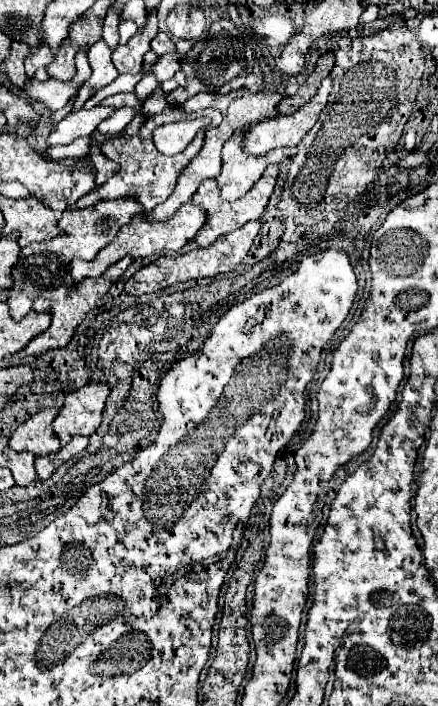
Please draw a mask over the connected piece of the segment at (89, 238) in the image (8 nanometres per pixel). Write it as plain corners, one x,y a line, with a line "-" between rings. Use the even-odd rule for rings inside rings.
130,198
126,200
104,200
96,206
90,206
86,210
64,210
62,218
58,220
58,226
64,230
64,234
58,234
50,242
42,244
30,244
20,250
18,262
12,270
14,284
8,290
6,304
10,306
10,316
16,318
16,310
30,310
32,308
32,294
42,294
44,290
58,288
62,284
62,278
68,272
68,266
74,258
94,258
104,246
112,242
112,238
120,232
122,226
130,224
132,216
142,212
142,206

